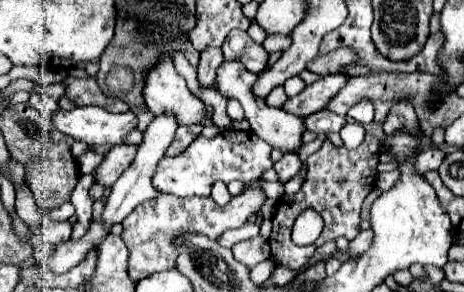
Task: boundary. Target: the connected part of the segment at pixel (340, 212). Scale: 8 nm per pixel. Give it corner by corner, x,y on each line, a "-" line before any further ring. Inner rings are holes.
367,134
363,144
355,150
347,150
345,146
335,148
329,140
325,140
323,146
307,158
305,184
301,186
301,190
295,196
283,198
273,216
273,234
269,238
269,246
271,246
271,258
277,264
281,264
289,270
301,270
309,262
313,252
327,240
335,240
337,236
341,236
341,232
345,238
355,238
359,234
359,222
361,222
359,210
361,210
365,196
375,186
379,154
381,154
379,140
373,138
371,134
-
307,208
313,208
321,214
321,218
325,220
325,232
313,246
297,246
291,242
291,228
293,228
295,218

